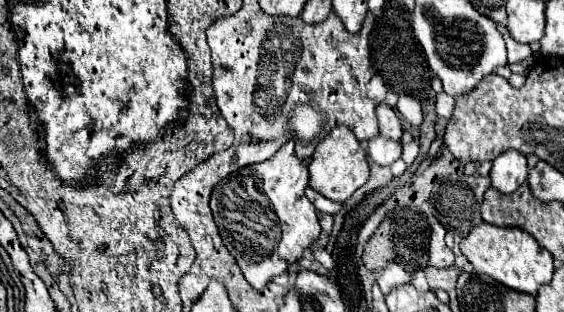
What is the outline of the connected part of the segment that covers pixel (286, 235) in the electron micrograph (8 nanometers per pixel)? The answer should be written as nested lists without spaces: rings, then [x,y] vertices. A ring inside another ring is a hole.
[[[287,141],[271,159],[255,165],[247,165],[223,181],[219,181],[213,187],[211,193],[211,211],[215,217],[215,223],[219,227],[219,235],[223,239],[223,245],[227,251],[235,257],[239,269],[243,271],[245,279],[251,287],[263,289],[273,277],[287,271],[293,263],[297,263],[307,247],[313,245],[313,241],[321,233],[319,217],[313,207],[313,203],[305,197],[307,187],[307,165],[295,157],[293,141]]]

